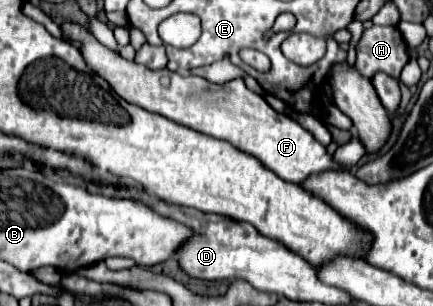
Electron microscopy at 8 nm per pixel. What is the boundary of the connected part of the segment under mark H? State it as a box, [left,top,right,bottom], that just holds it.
[356,26,408,80]

